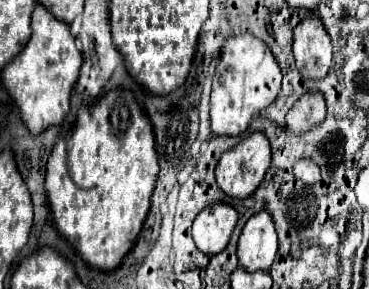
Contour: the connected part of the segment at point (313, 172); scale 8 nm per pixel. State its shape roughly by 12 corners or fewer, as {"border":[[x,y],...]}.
{"border":[[309,161],[297,163],[295,179],[311,187],[319,181],[319,167]]}

